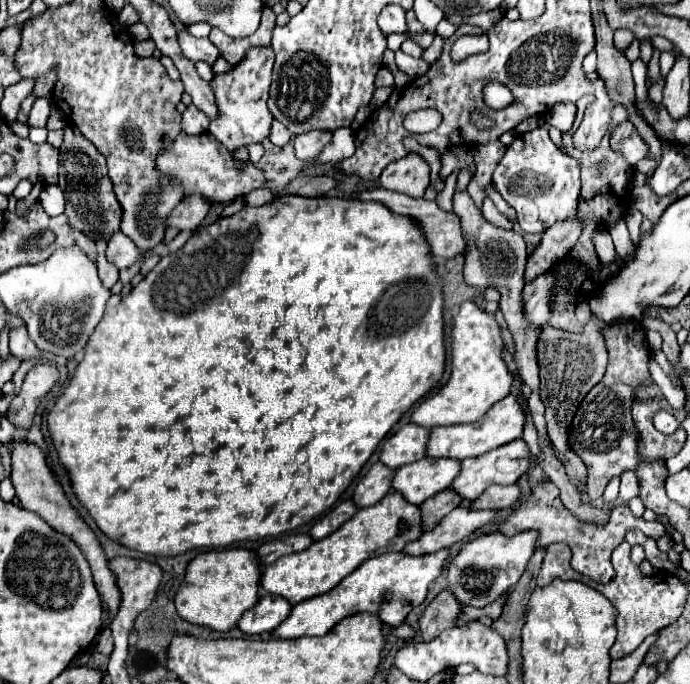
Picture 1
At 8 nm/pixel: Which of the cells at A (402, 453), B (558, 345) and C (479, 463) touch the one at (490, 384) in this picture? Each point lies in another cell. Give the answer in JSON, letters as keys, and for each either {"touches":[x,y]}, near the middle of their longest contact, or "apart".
{"A":{"touches":[421,425]},"B":"apart","C":"apart"}

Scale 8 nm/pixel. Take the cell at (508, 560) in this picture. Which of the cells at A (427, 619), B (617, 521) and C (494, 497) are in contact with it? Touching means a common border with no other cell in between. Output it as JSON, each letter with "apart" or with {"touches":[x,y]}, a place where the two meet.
{"A":{"touches":[454,596]},"B":{"touches":[522,531]},"C":"apart"}

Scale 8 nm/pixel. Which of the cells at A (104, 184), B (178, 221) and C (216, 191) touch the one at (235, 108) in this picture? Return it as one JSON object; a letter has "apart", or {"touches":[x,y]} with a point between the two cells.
{"A":"apart","B":"apart","C":{"touches":[218,141]}}

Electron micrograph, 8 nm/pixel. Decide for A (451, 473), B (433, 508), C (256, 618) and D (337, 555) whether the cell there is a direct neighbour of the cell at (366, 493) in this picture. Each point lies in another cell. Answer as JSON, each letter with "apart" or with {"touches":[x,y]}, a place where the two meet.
{"A":{"touches":[392,479]},"B":"apart","C":"apart","D":{"touches":[376,502]}}

